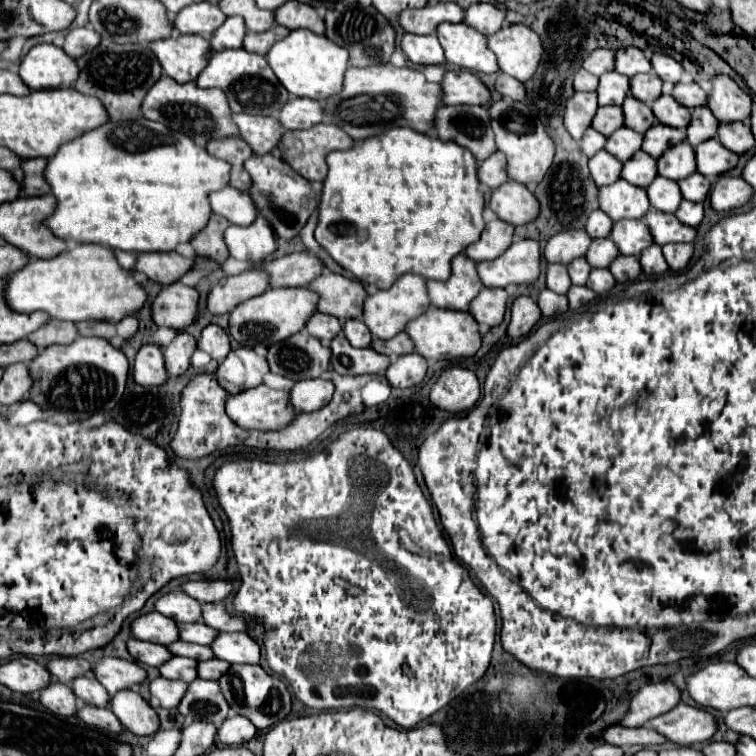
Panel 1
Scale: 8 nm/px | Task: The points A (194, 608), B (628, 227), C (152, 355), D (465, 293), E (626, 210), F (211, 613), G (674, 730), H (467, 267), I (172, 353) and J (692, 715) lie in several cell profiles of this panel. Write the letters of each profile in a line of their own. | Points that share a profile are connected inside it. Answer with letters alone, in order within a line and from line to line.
A
B
C
D H
E
F
G J
I

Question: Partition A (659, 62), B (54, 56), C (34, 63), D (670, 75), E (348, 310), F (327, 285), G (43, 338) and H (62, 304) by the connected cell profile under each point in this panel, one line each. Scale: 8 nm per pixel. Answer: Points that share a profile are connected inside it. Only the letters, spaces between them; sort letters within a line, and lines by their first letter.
A D
B C
E F
G
H

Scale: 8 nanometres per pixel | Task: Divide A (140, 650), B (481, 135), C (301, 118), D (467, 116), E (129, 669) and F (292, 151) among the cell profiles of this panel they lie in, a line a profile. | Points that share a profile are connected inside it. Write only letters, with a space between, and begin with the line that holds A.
A
B D
C
E
F

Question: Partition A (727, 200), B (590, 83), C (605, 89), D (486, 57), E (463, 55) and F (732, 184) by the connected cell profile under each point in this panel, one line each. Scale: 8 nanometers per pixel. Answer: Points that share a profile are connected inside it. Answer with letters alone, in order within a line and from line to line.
A F
B
C
D E

